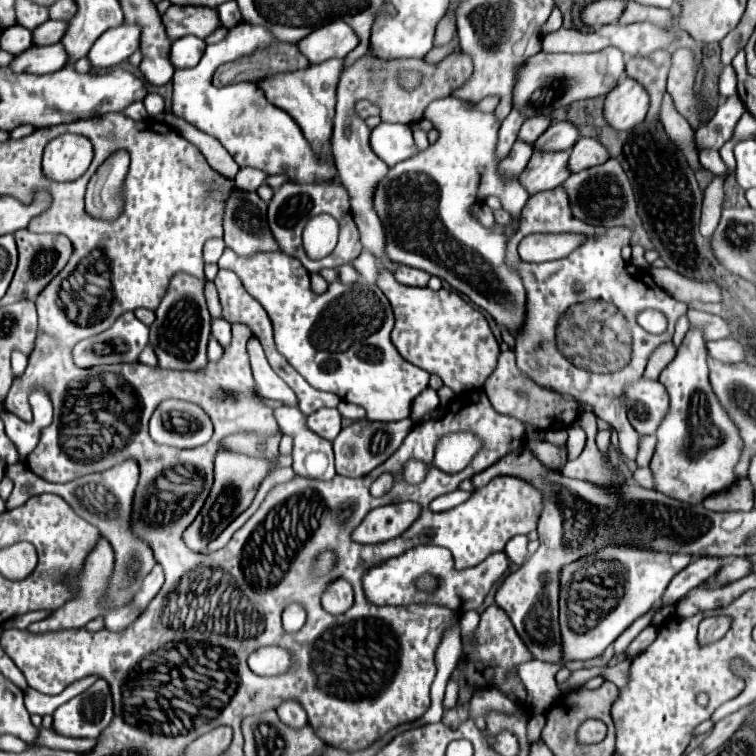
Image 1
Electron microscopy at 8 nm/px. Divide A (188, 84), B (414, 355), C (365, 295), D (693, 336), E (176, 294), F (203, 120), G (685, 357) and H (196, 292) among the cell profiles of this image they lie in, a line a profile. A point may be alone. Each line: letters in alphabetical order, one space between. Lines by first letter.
A F
B
C
D G
E H

